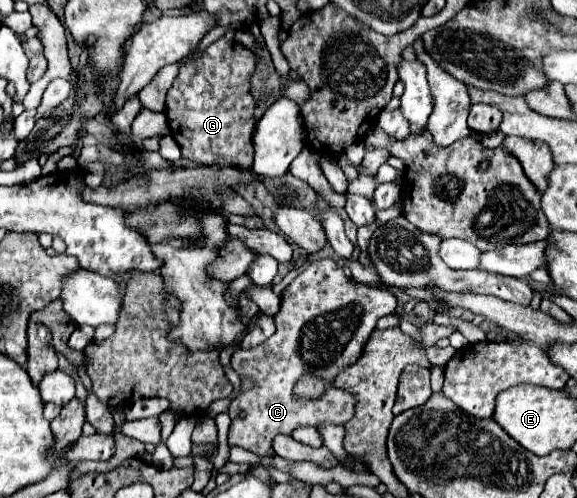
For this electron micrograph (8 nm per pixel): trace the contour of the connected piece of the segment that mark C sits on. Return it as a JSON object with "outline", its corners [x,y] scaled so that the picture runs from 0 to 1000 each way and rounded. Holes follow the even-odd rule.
{"outline":[[[556,520],[539,528],[490,584],[487,620],[477,633],[477,673],[449,697],[411,701],[400,717],[400,737],[418,757],[435,757],[445,773],[400,805],[397,898],[421,898],[445,914],[473,914],[473,878],[487,869],[504,873],[518,853],[598,853],[598,845],[612,837],[615,805],[605,789],[584,781],[577,765],[598,737],[626,717],[653,641],[678,633],[685,620],[688,604],[674,584],[601,560],[584,524]],[[532,725],[553,725],[556,749],[546,757],[563,765],[563,785],[549,805],[515,805],[508,793],[511,769],[536,741]]]}

